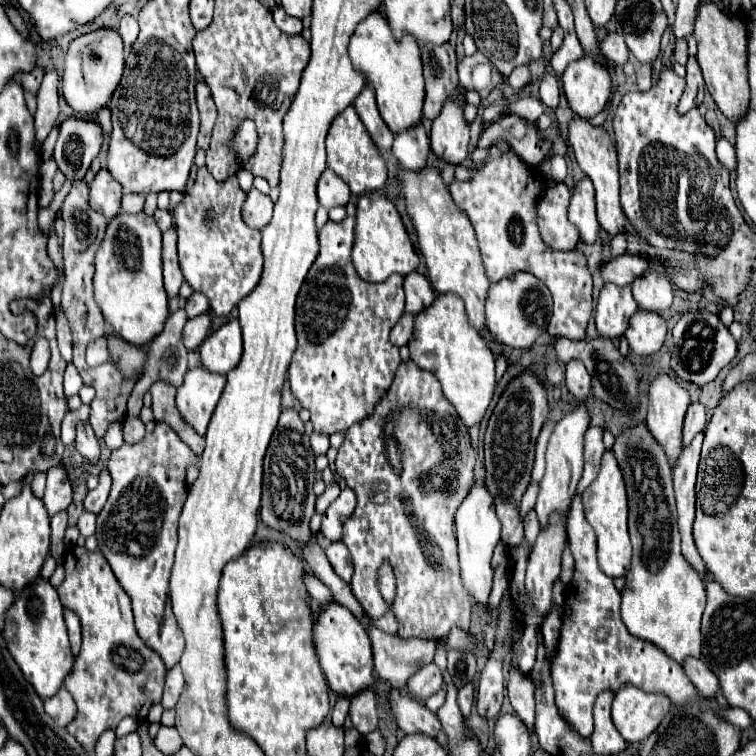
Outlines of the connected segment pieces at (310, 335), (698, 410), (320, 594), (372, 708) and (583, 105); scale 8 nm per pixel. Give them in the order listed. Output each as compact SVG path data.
M346 216L342 222L328 220L320 230L320 254L300 288L296 302L296 334L298 348L288 366L288 380L292 394L300 400L302 408L312 414L312 424L318 432L334 434L338 430L348 430L352 424L368 418L376 408L376 402L388 392L392 374L396 372L400 360L398 348L390 344L388 334L398 318L404 314L404 290L402 274L392 274L386 282L370 284L362 280L352 266L352 242L354 242L356 220Z
M692 402L688 406L684 420L684 440L682 440L684 446L688 446L698 432L704 432L704 428L706 428L706 408L700 402Z
M306 574L306 576L304 576L304 584L306 584L306 588L308 588L310 596L312 596L320 606L326 606L326 604L334 602L332 592L328 590L328 586L324 586L324 582L320 582L316 576Z
M364 690L350 700L350 720L358 732L364 736L378 728L376 696L372 690Z
M585 56L566 68L562 74L562 90L576 116L592 118L604 110L612 82L606 68Z

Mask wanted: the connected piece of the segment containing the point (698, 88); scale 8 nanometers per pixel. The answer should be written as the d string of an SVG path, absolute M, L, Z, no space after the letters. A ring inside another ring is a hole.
M688 58L688 64L686 64L686 90L678 102L678 112L680 114L686 114L688 110L692 108L698 108L704 100L704 78L702 78L702 72L700 72L700 66L696 62L696 58Z

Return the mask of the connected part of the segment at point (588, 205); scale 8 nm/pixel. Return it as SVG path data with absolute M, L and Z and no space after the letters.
M582 178L576 182L572 190L572 200L568 206L568 220L580 230L580 236L586 244L592 244L600 232L600 224L596 220L596 202L594 202L594 186L590 178Z

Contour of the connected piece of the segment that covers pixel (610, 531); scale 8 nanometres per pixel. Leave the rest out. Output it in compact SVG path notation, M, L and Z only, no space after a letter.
M604 452L600 474L584 490L582 500L584 500L586 518L598 536L598 564L602 572L608 574L610 578L626 576L626 572L630 570L630 558L632 558L632 546L628 538L628 496L626 496L624 476L620 474L620 466L612 452Z

